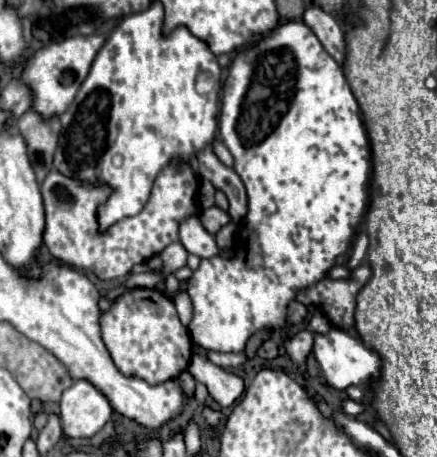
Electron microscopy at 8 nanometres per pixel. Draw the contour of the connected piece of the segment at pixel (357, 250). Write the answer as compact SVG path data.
M359 232L355 242L353 242L353 252L351 252L351 260L349 260L349 268L357 268L365 256L367 256L367 246L369 246L369 236L365 232Z

